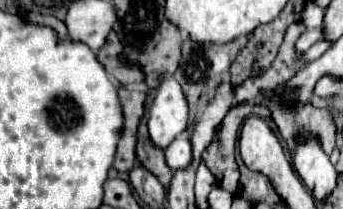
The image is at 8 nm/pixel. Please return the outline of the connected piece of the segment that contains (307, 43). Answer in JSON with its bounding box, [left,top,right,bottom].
[294,29,322,51]

